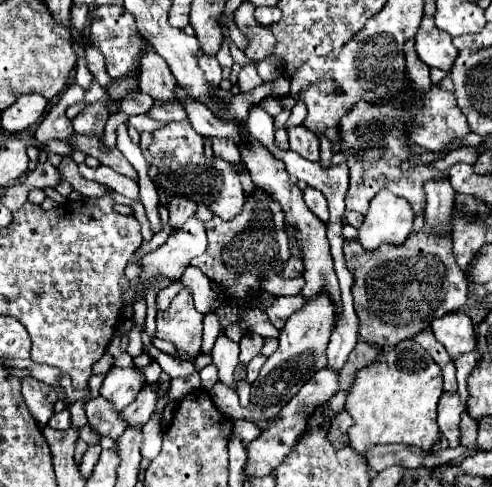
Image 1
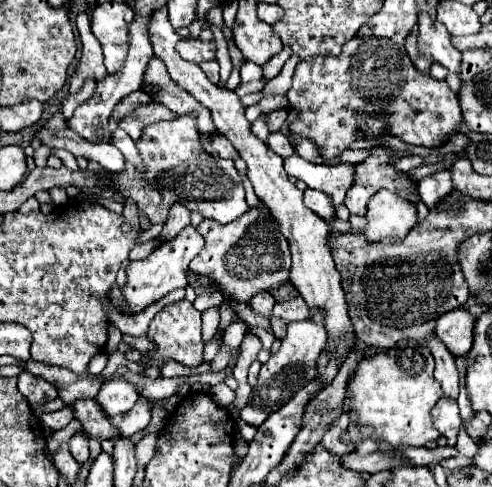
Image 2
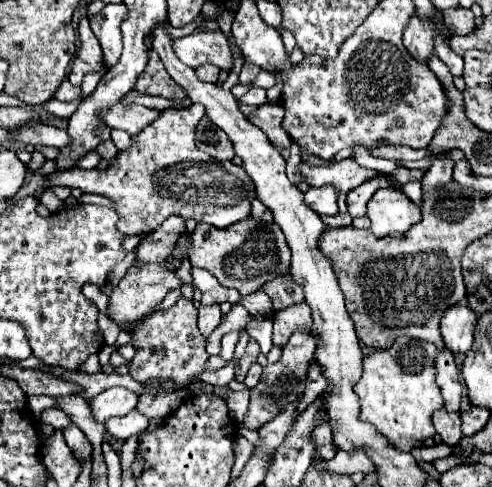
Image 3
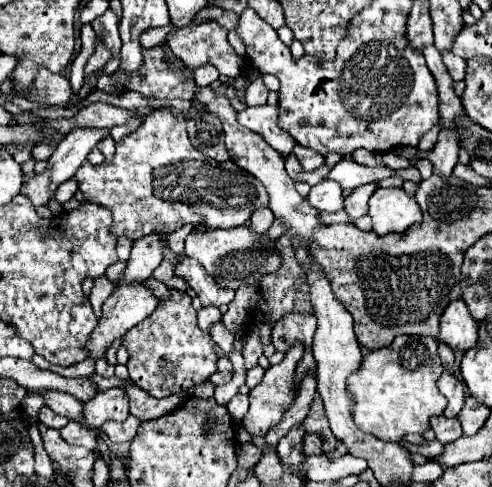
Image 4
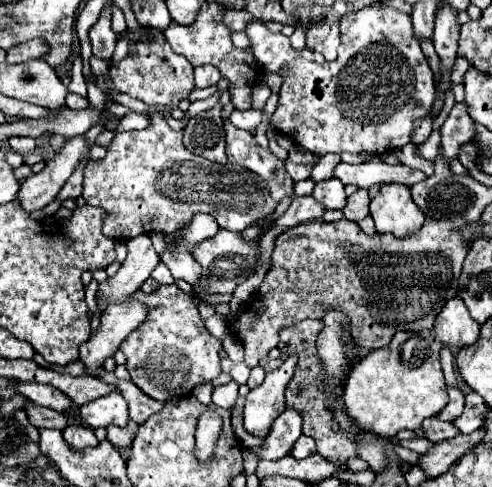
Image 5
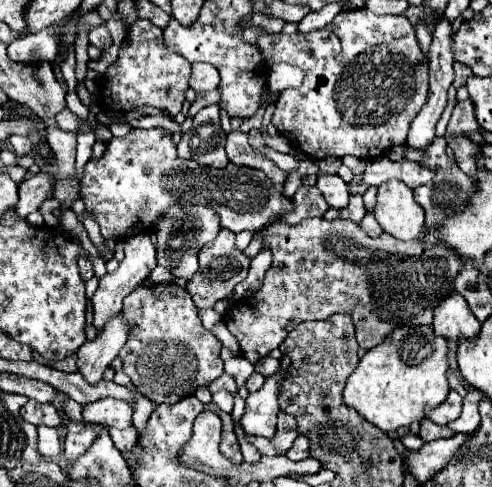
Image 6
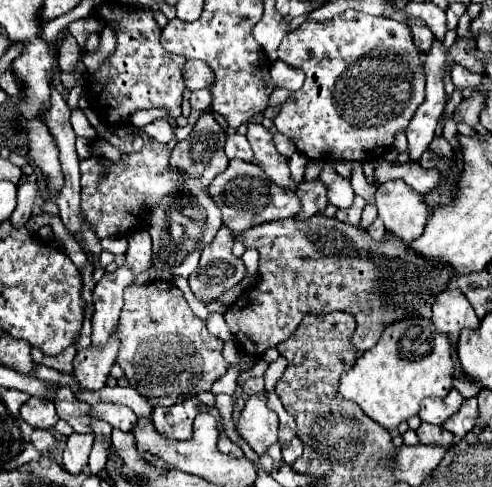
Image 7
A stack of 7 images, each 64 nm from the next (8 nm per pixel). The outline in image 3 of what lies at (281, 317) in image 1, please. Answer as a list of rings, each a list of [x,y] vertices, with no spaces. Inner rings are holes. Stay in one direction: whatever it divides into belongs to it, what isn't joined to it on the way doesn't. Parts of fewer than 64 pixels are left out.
[[[294,304],[290,308],[284,308],[274,314],[274,342],[288,340],[296,328],[308,328],[312,326],[312,314],[308,304]]]

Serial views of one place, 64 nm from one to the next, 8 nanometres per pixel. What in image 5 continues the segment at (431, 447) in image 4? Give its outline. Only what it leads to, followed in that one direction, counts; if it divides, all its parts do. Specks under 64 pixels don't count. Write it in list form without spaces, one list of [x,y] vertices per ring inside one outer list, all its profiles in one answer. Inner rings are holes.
[[[412,438],[412,440],[402,440],[402,446],[414,450],[414,452],[418,452],[418,454],[424,454],[424,452],[432,446],[432,442],[426,440],[426,438]]]

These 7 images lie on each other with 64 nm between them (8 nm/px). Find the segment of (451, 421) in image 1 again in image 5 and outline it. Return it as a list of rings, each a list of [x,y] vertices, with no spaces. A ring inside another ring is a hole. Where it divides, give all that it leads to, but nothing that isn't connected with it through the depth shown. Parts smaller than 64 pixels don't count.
[[[428,418],[424,420],[422,424],[422,430],[424,430],[424,438],[428,438],[430,442],[442,442],[446,438],[452,438],[458,434],[456,426],[452,422],[442,422],[438,418]]]

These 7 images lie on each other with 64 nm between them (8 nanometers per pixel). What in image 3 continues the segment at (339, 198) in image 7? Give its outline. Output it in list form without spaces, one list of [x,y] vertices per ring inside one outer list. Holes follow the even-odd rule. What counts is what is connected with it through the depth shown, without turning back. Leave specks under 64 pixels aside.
[[[310,188],[304,196],[306,204],[320,216],[334,216],[338,214],[338,192],[330,188]]]

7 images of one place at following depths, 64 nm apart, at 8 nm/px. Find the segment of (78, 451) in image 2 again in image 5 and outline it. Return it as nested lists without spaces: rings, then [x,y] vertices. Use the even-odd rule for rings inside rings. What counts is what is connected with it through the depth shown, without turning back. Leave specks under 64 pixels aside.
[[[66,426],[64,430],[64,440],[72,450],[80,450],[86,446],[96,446],[98,438],[94,436],[94,430],[88,426]]]

